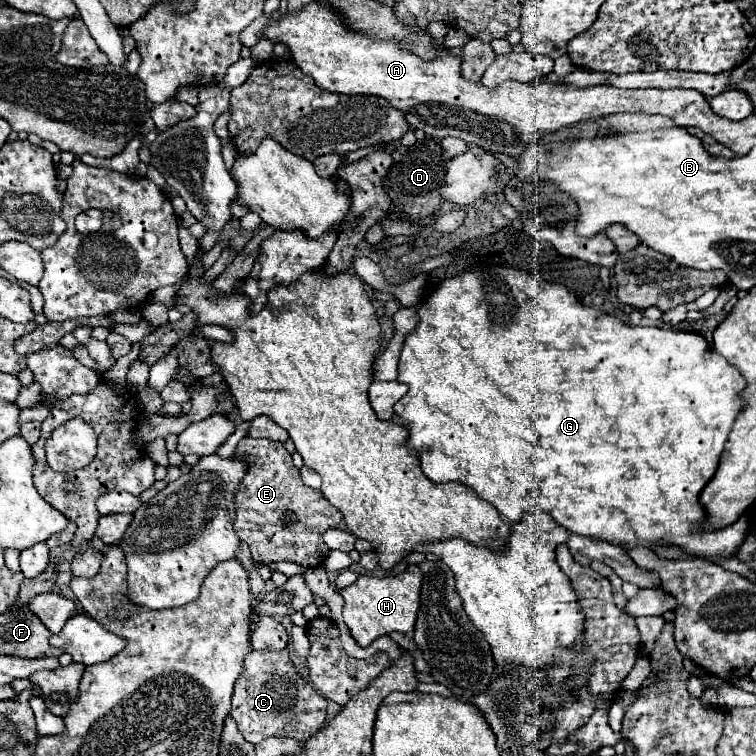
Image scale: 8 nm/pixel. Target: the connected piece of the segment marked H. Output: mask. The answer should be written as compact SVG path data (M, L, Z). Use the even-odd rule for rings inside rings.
M407 566L405 572L395 574L395 576L377 578L371 574L363 574L357 578L357 582L339 590L345 600L345 606L343 606L345 624L359 646L369 646L375 638L391 634L393 630L407 634L415 628L421 578L423 576L421 576L419 566Z

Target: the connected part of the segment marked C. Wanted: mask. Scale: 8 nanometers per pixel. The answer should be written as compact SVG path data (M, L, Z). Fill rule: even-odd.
M287 648L279 650L279 652L251 650L243 660L243 672L235 680L235 692L233 692L233 700L231 700L231 716L235 718L245 740L251 744L259 744L261 740L265 740L269 736L287 736L287 738L295 738L295 740L305 740L307 736L315 734L325 724L327 700L315 690L311 680L305 680L297 672Z

